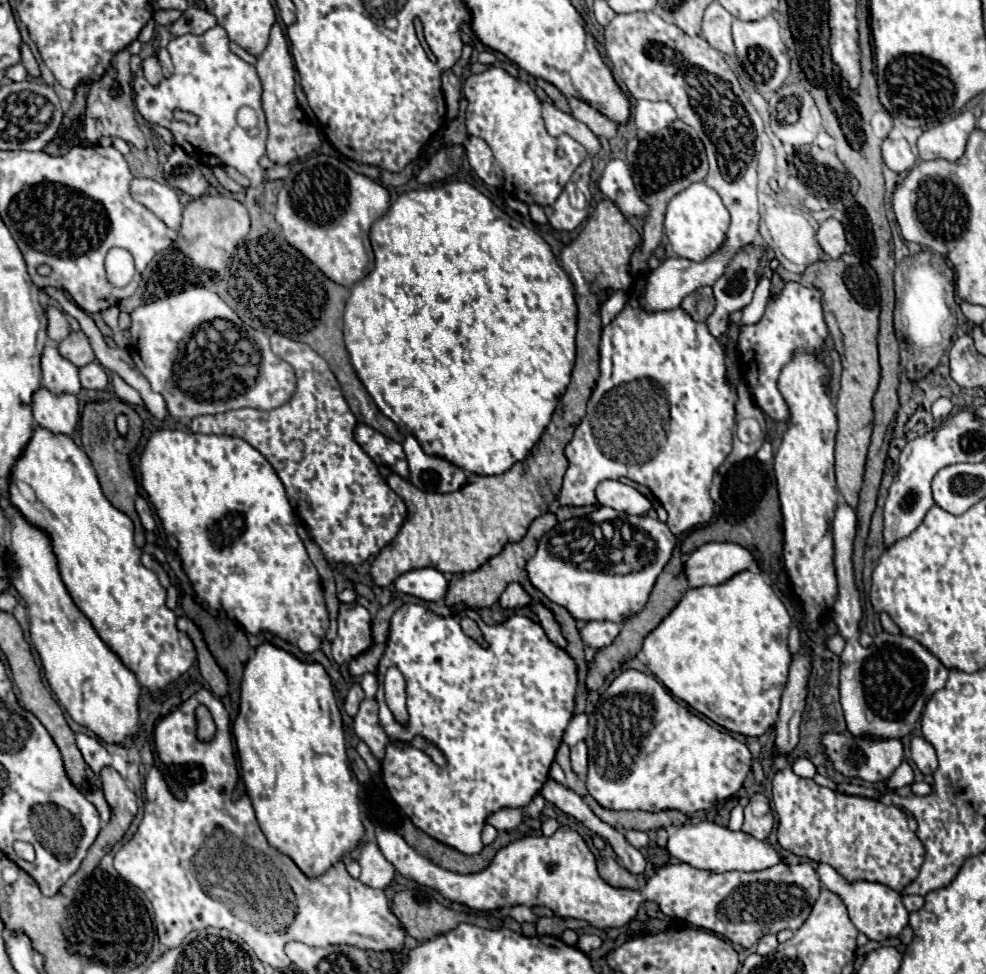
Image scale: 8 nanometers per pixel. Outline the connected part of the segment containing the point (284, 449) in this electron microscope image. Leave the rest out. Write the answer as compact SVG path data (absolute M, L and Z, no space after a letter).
M279 334L271 336L271 350L277 356L281 356L285 362L289 362L297 374L297 390L289 402L269 412L255 410L255 408L241 408L241 410L229 410L223 414L197 416L195 420L191 420L189 430L199 434L235 436L251 444L255 450L259 450L275 468L277 476L281 478L287 490L293 510L299 514L301 522L307 526L309 536L321 546L325 558L335 562L345 562L345 564L361 564L363 560L367 560L371 554L377 554L387 542L395 538L407 514L407 506L387 486L387 482L381 478L373 460L355 442L353 428L357 424L357 418L349 410L349 404L345 402L341 394L339 382L335 374L329 370L327 362L311 346L303 342L295 342Z

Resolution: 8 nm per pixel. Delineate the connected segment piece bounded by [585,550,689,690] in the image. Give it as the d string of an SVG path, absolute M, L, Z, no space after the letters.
M675 550L673 552L673 556L671 556L671 560L667 562L667 566L663 568L663 572L659 574L659 578L657 578L657 582L655 582L655 586L653 586L653 592L651 592L651 596L649 596L649 600L647 600L647 606L641 610L641 612L637 612L635 616L631 616L623 626L621 626L621 632L619 632L619 636L615 638L615 644L611 644L611 646L607 646L607 648L603 648L603 650L597 650L597 654L595 654L595 658L593 658L593 664L589 664L589 672L587 672L587 690L597 690L601 684L603 684L603 680L605 680L605 676L607 674L611 674L617 666L621 666L623 662L627 662L627 660L631 660L631 658L635 658L637 656L637 652L641 650L641 644L643 644L643 638L677 606L677 602L681 600L681 596L683 596L683 592L687 590L689 586L687 586L687 580L685 580L685 576L683 576L683 560L681 560L681 552L679 550Z

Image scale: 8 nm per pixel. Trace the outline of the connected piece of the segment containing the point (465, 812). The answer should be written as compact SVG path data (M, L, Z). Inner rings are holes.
M405 604L391 620L387 650L379 660L377 678L377 702L379 716L387 736L403 746L389 744L383 766L383 780L391 798L399 808L431 838L463 852L479 854L483 848L481 828L489 814L501 808L521 808L539 794L541 786L549 776L549 766L555 760L555 752L561 744L561 736L573 718L575 708L575 688L577 688L577 666L571 656L557 648L543 632L541 624L535 624L527 616L511 616L503 624L487 626L475 610L467 610L491 648L481 648L471 640L459 626L461 616L437 616L425 606ZM389 666L403 670L407 682L407 710L409 726L403 728L395 722L383 696L383 676ZM415 736L425 736L429 742L437 744L447 756L447 766L439 768L423 750L411 746Z

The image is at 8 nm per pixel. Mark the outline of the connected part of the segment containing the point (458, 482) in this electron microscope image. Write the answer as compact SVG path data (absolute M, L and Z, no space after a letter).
M407 436L403 442L403 450L409 464L409 482L423 492L455 492L465 484L465 472L439 458L429 456L421 450L415 436Z

